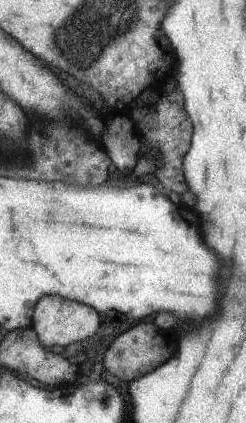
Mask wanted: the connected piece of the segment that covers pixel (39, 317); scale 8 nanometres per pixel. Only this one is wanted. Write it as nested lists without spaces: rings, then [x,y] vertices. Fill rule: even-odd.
[[[43,296],[41,300],[37,300],[33,309],[30,327],[37,333],[40,343],[45,348],[54,345],[66,347],[74,342],[90,338],[91,334],[97,332],[99,322],[101,322],[99,314],[89,306],[69,302],[69,300],[63,300],[59,296]]]

